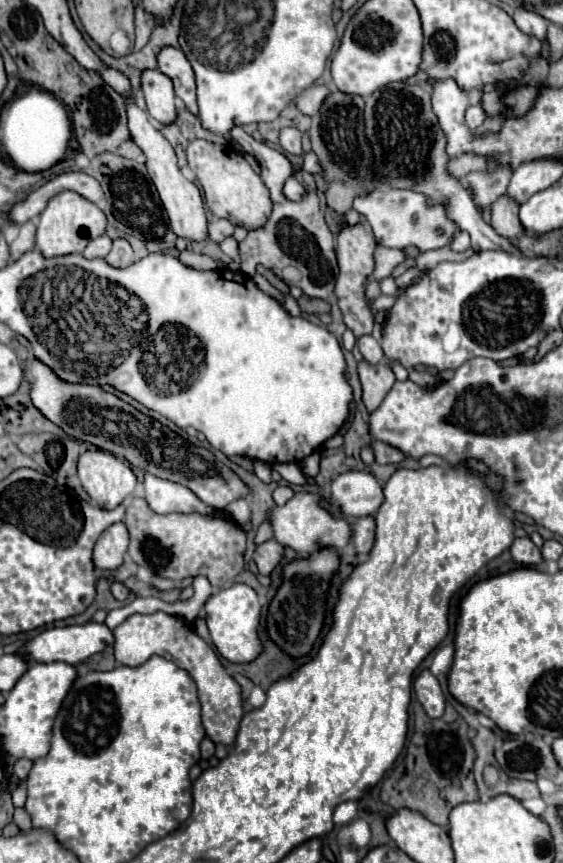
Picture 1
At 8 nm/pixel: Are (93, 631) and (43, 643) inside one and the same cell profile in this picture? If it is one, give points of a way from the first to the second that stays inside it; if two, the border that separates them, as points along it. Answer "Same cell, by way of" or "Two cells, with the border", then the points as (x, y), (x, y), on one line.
Same cell, by way of (73, 646), (54, 649), (48, 654)

